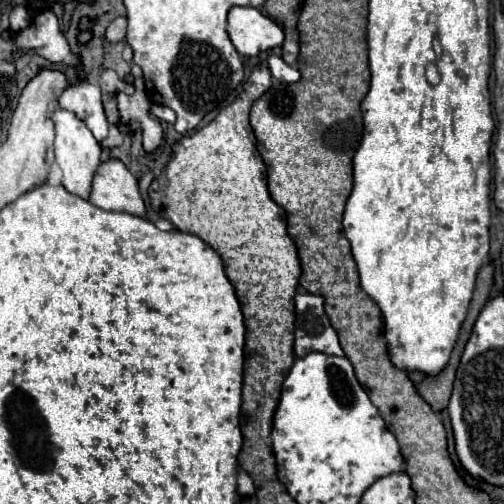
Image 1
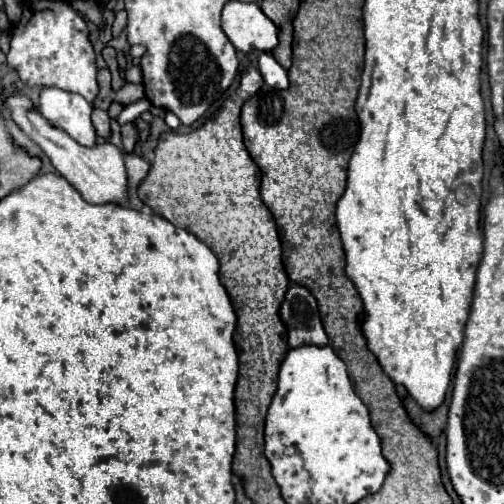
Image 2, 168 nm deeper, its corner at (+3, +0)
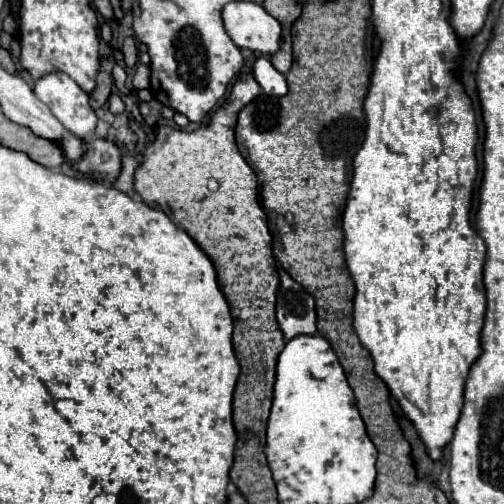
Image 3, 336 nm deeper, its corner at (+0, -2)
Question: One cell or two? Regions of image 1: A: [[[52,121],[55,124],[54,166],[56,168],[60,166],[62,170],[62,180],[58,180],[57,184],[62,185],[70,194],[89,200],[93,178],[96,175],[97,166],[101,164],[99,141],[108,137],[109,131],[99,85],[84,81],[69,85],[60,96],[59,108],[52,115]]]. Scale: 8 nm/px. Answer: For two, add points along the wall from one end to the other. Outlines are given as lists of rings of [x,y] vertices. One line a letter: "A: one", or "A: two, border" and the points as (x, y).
A: two, border (59, 106), (61, 109), (70, 110), (98, 141)

